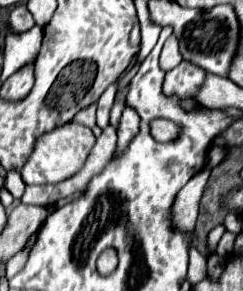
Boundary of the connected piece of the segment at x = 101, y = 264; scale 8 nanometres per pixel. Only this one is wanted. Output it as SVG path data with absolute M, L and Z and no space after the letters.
M107 249L105 253L99 255L97 259L97 271L99 273L111 273L117 267L117 253L115 249Z

